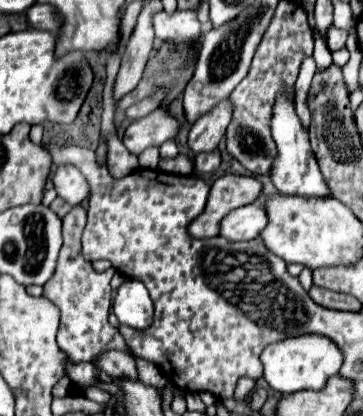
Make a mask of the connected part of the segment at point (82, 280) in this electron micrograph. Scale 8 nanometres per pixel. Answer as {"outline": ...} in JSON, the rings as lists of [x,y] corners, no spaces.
{"outline":[[[74,206],[72,212],[62,218],[62,222],[64,222],[64,228],[62,228],[64,246],[60,250],[58,268],[56,268],[56,274],[52,276],[52,280],[48,280],[44,284],[44,296],[48,300],[52,300],[62,312],[60,330],[58,330],[58,346],[66,352],[66,356],[74,364],[80,364],[80,362],[94,364],[96,356],[100,356],[100,352],[108,352],[108,350],[124,350],[130,354],[118,328],[114,328],[108,322],[108,314],[110,314],[110,306],[112,306],[110,280],[116,269],[111,267],[106,272],[96,272],[92,268],[92,264],[80,256],[80,238],[82,238],[82,230],[86,224],[86,210],[80,206]]]}

